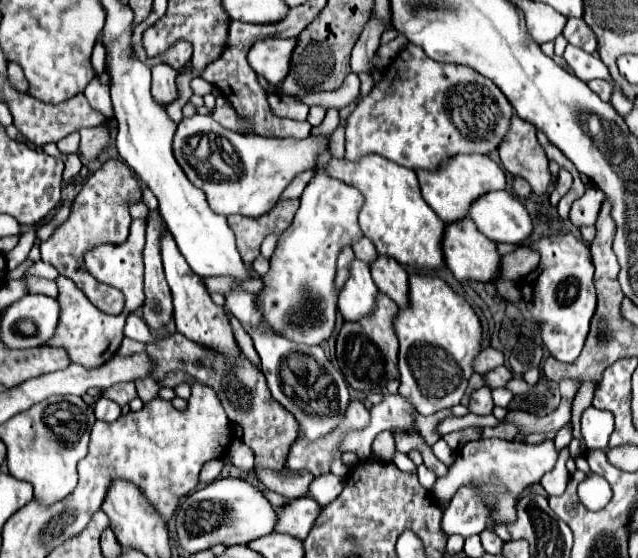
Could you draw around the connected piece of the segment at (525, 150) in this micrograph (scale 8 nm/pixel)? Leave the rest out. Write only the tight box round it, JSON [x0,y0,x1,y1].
[499,116,551,196]

